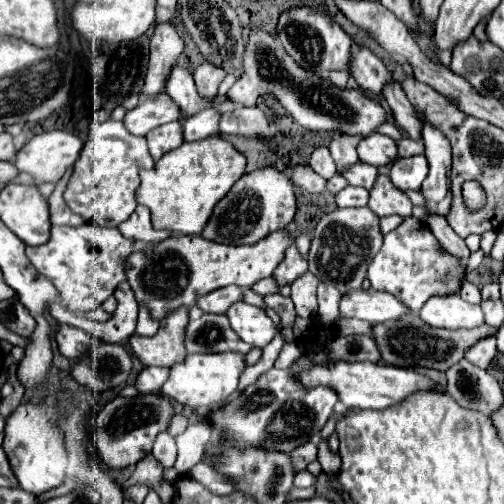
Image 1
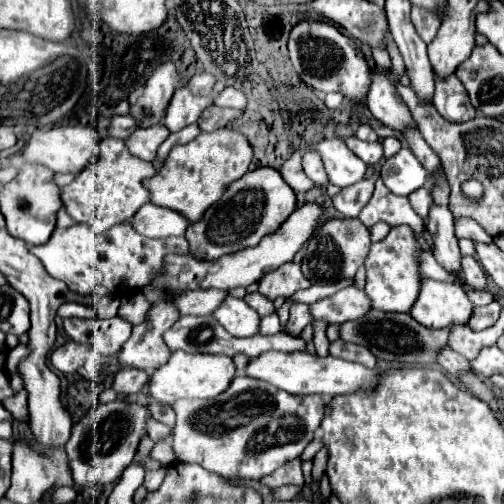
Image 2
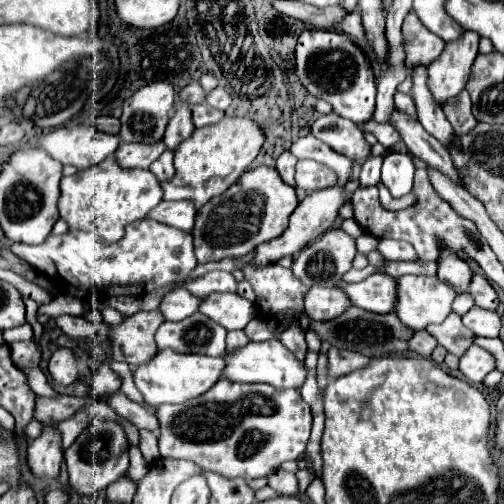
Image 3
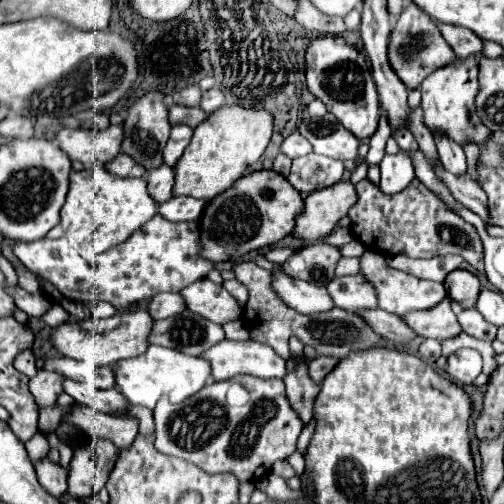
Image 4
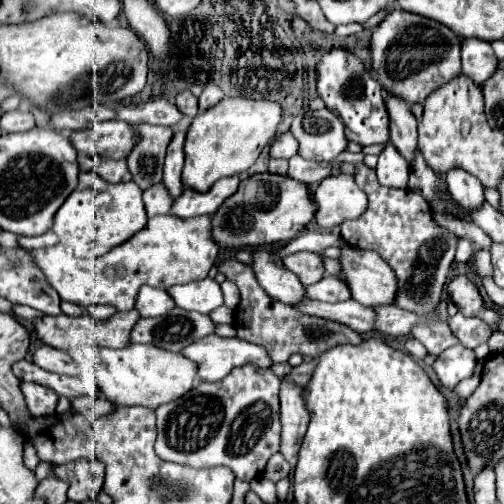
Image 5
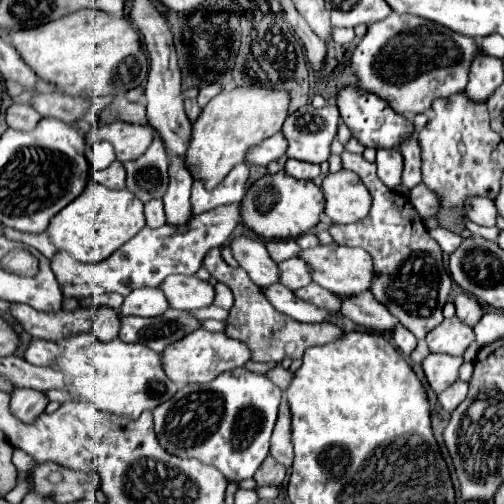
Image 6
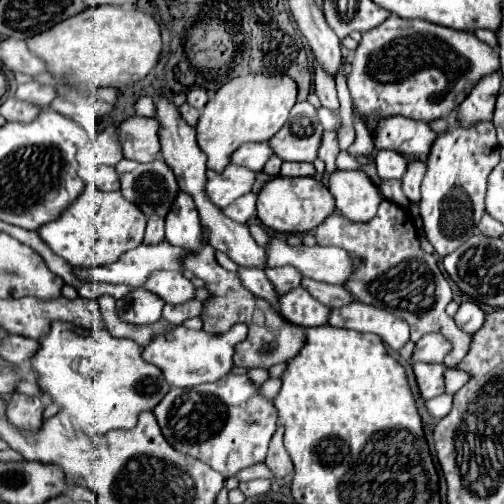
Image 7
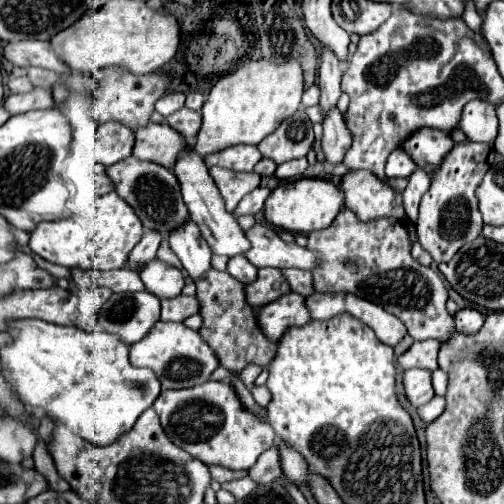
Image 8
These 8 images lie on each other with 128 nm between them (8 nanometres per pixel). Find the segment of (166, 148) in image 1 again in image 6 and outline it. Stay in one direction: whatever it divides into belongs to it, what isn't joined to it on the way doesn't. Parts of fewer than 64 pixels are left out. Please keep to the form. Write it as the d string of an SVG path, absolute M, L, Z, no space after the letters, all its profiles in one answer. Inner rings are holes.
M118 160L112 162L108 168L104 168L100 172L94 172L92 176L94 176L96 182L100 182L106 188L124 188L124 180L126 180L124 166Z

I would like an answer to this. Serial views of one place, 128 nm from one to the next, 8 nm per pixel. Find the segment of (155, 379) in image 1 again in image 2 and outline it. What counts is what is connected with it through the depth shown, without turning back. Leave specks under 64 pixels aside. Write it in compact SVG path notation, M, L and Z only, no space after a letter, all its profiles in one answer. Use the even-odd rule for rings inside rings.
M122 368L114 374L112 390L122 392L122 394L134 394L134 392L140 392L146 382L148 382L148 374L144 370Z

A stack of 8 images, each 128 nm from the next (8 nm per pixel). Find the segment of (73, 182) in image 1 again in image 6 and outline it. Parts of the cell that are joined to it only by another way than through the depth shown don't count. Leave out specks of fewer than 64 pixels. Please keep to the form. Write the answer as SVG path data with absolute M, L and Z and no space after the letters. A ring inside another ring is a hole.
M90 180L86 190L76 200L72 200L68 208L62 208L50 220L46 232L50 234L50 240L58 250L68 252L78 262L94 264L112 256L122 244L132 240L144 226L144 206L132 192L128 192L126 188L110 190L102 184L96 184L96 180Z

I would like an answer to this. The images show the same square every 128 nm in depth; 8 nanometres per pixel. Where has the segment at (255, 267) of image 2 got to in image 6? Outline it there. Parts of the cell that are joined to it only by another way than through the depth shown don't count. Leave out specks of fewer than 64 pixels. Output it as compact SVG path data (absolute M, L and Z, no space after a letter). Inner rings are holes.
M340 170L328 174L322 182L322 192L326 198L326 216L338 224L352 224L368 216L372 206L372 196L364 182L352 170Z

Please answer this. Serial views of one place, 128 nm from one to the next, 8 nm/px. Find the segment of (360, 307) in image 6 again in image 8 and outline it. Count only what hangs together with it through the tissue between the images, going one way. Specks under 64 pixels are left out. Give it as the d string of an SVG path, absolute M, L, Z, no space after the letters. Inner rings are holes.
M286 268L286 270L280 270L280 272L288 280L292 292L298 292L302 296L310 296L314 292L312 290L312 274L310 272L304 272L304 270L298 270L298 268Z

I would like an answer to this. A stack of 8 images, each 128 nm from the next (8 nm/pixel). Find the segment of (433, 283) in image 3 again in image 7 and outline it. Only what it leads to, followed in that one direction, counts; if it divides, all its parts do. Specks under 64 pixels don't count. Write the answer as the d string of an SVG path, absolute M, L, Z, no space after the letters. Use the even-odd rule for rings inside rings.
M272 236L266 250L266 264L270 268L276 266L296 266L304 278L328 282L328 284L344 284L352 274L352 262L348 252L334 246L288 246L282 238Z

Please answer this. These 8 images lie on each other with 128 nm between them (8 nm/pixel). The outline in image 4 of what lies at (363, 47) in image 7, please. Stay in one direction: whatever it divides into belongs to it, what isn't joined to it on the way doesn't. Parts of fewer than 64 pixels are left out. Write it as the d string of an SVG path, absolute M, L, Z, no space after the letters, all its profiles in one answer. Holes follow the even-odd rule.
M416 4L404 6L390 34L388 62L396 72L396 76L406 84L406 88L416 90L432 72L436 72L444 64L450 64L452 60L456 60L456 56L452 48L448 48L448 42L444 40L444 36L440 36L436 22L428 14L424 14Z

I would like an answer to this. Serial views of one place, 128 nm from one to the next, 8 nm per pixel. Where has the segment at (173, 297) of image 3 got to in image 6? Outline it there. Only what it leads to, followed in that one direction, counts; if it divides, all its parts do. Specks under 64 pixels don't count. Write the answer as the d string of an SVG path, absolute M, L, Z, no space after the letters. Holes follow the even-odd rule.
M138 288L136 292L130 292L120 308L122 314L144 316L144 318L160 316L166 310L168 310L168 300L158 288Z

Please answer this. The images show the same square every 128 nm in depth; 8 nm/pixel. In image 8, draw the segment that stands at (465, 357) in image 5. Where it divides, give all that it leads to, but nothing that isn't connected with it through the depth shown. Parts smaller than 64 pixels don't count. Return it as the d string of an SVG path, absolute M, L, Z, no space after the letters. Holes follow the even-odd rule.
M420 368L406 370L404 376L402 376L402 386L404 386L404 394L406 394L408 402L414 408L430 402L432 396L434 396L428 370L420 370Z

